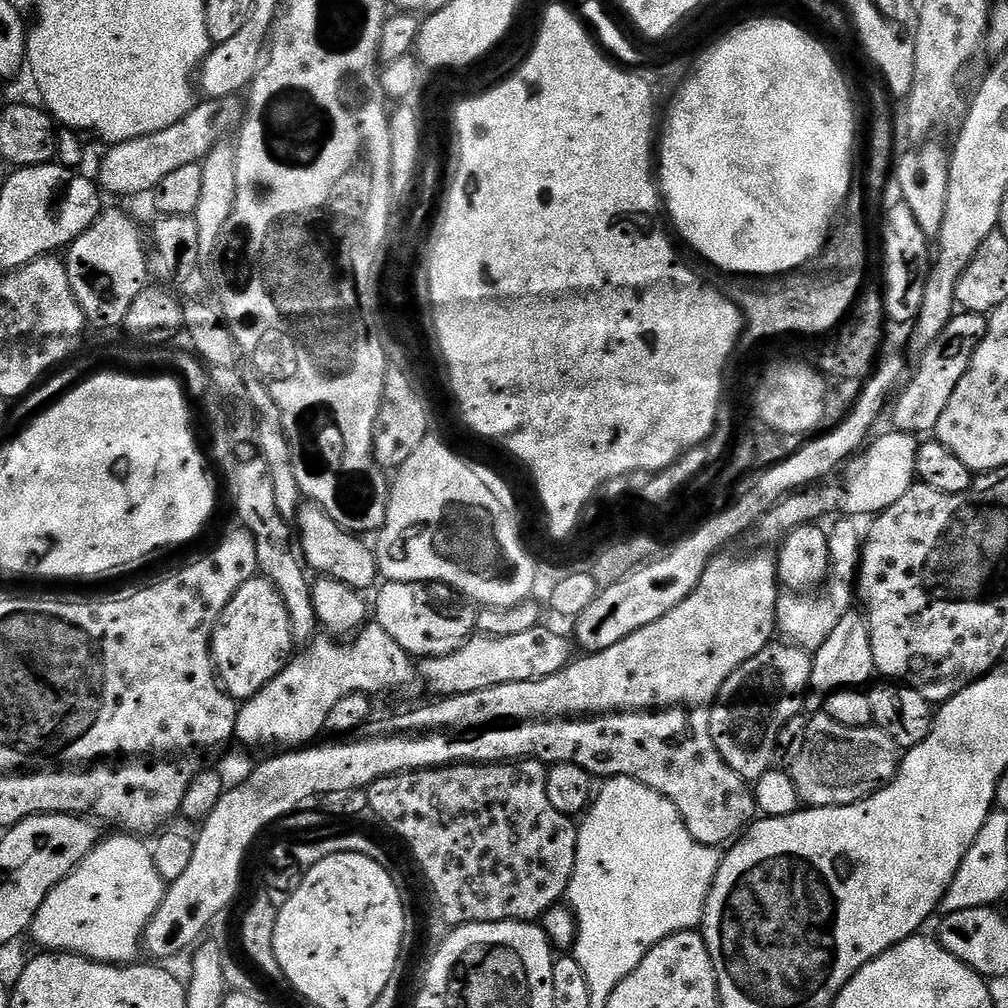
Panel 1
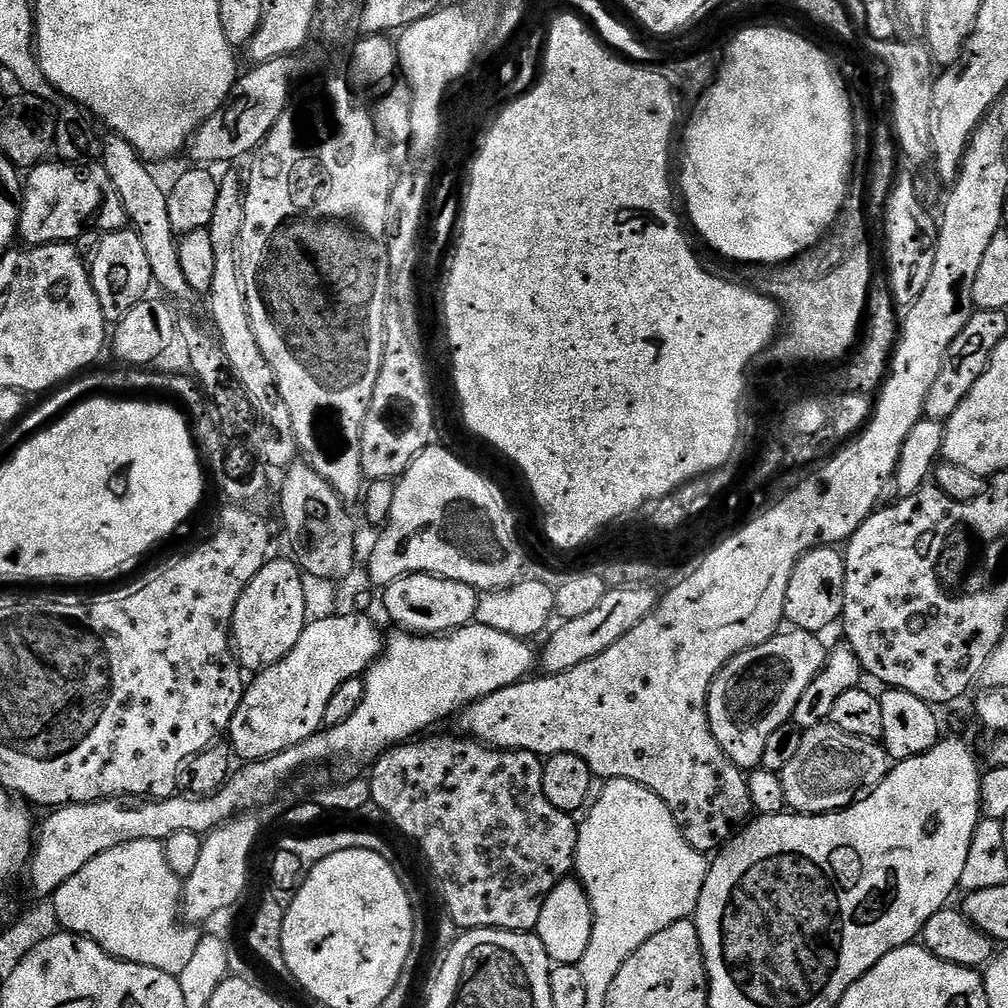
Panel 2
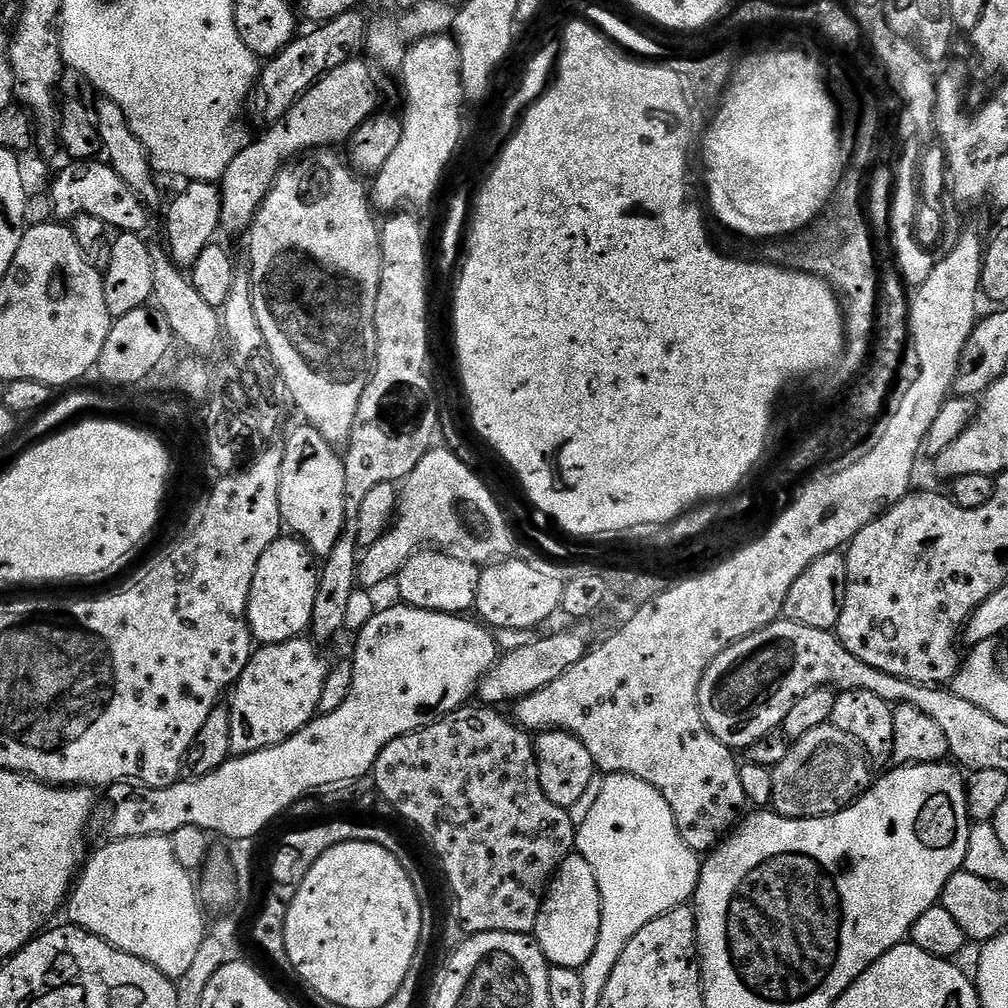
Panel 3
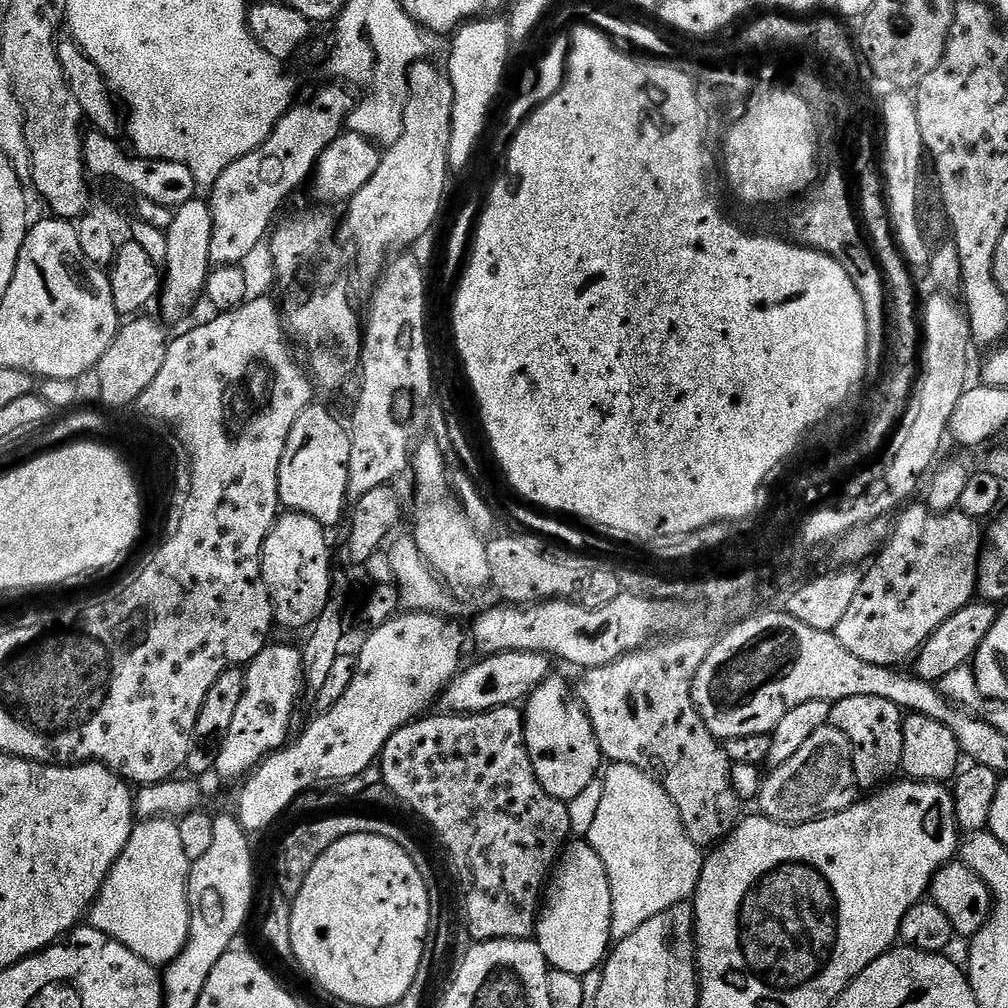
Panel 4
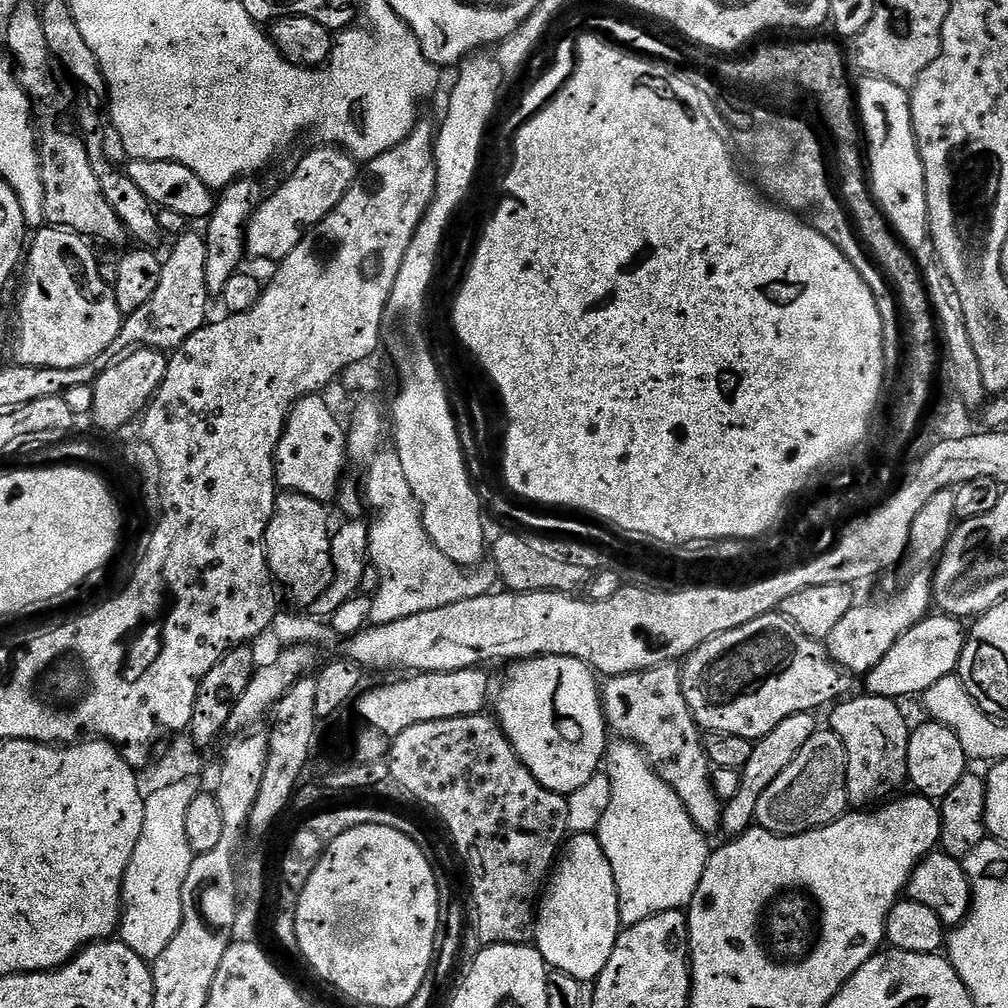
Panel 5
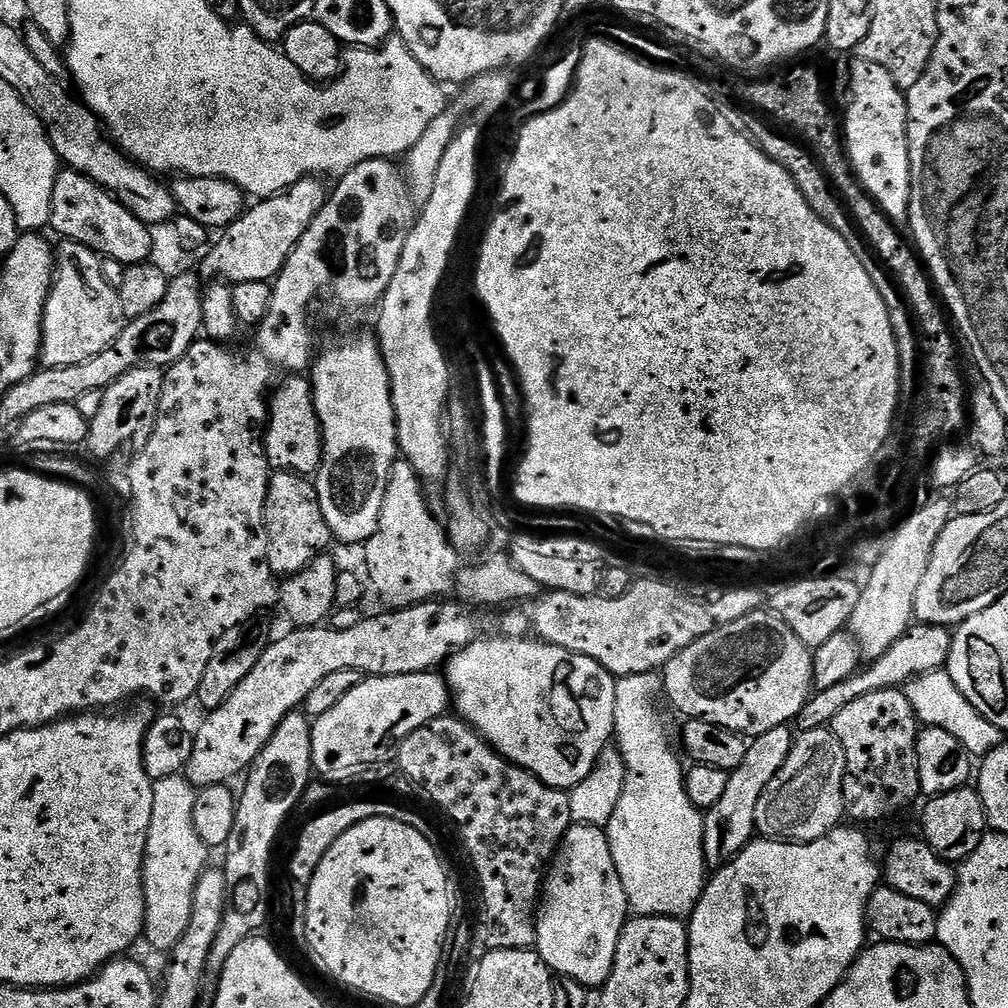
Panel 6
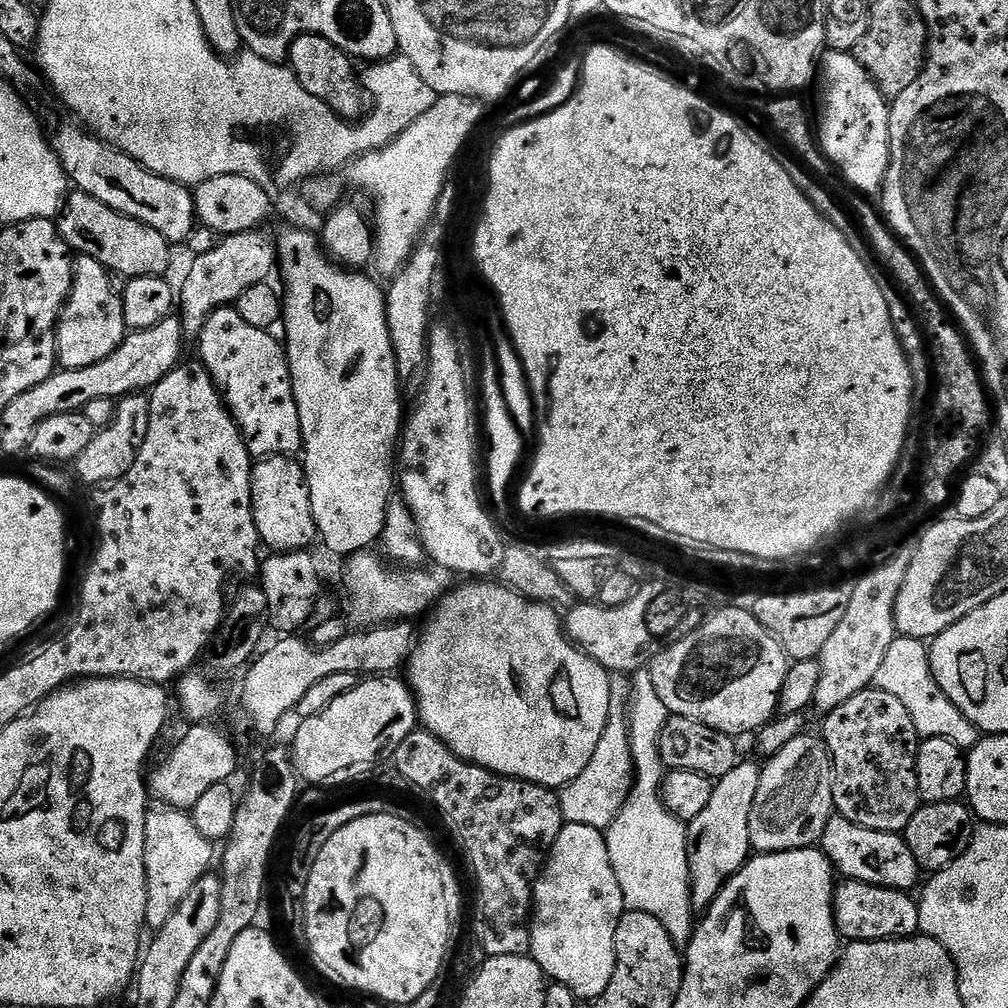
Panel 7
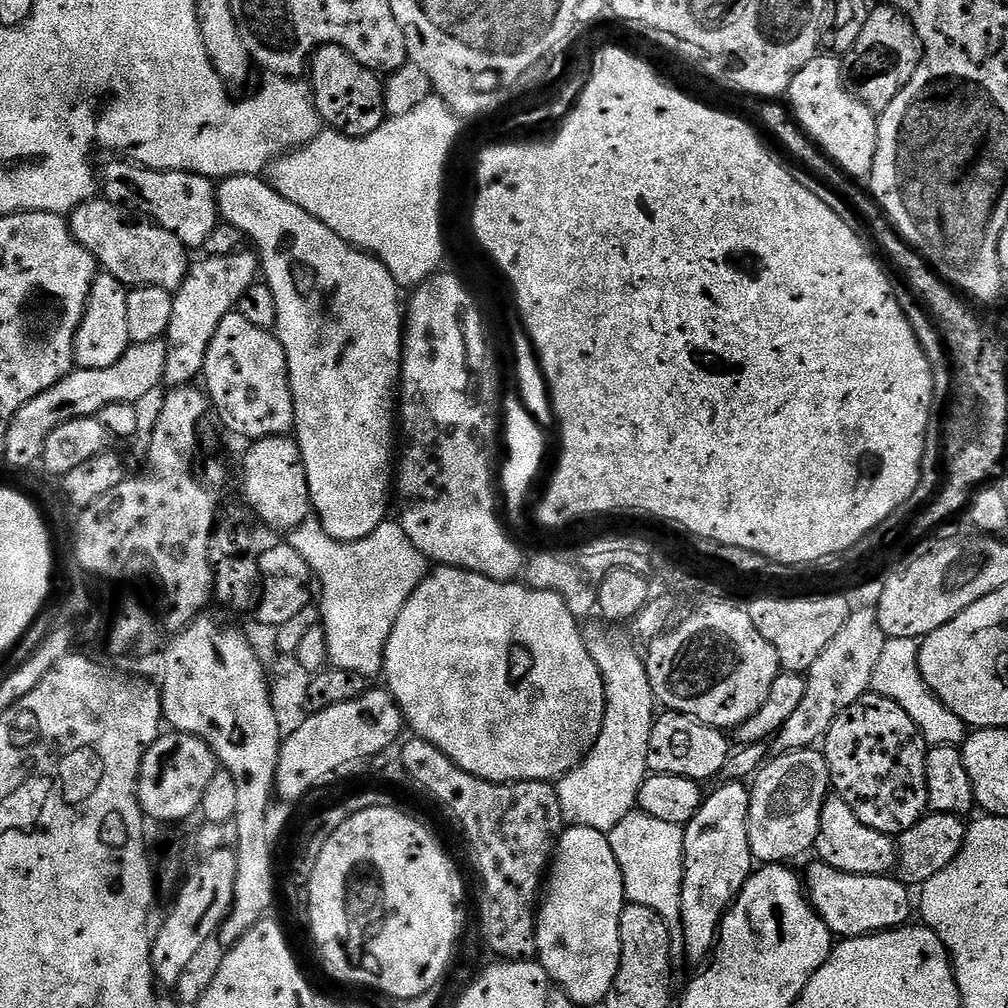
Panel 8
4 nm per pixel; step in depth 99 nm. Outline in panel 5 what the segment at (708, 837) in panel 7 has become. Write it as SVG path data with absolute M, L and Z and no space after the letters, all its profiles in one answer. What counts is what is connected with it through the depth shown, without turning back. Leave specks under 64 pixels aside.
M799 712L786 718L786 722L778 722L778 726L770 730L770 734L753 743L750 762L746 762L746 766L740 769L738 794L734 794L734 798L730 798L724 804L720 826L723 835L726 834L725 837L735 838L753 827L758 810L758 798L766 794L766 786L770 786L770 782L774 782L774 778L778 778L778 774L782 774L782 770L786 770L786 766L794 762L794 758L798 758L802 746L806 746L806 742L810 742L812 735L818 731L816 718L811 712Z

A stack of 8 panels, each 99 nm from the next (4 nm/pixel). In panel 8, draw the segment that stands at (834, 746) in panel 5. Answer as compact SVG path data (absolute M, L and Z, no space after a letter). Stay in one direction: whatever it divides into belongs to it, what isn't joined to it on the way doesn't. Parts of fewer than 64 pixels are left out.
M803 748L775 758L765 763L750 784L748 837L753 861L761 865L793 862L803 852L815 849L822 810L832 788L832 775L823 751Z

